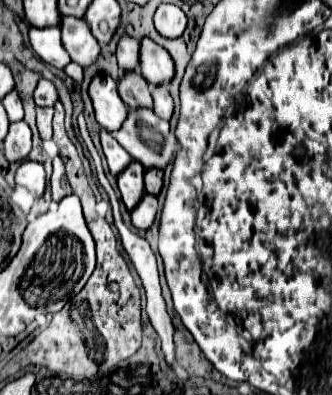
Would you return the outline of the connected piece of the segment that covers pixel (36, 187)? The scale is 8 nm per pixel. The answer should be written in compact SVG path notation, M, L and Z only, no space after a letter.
M24 161L20 163L16 171L16 183L24 185L34 197L42 197L46 177L44 177L44 167L38 161Z

